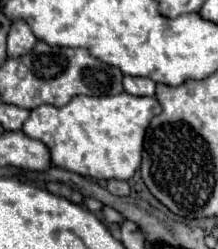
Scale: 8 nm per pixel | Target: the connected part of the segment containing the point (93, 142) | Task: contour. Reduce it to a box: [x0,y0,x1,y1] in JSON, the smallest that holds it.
[22,93,162,179]

